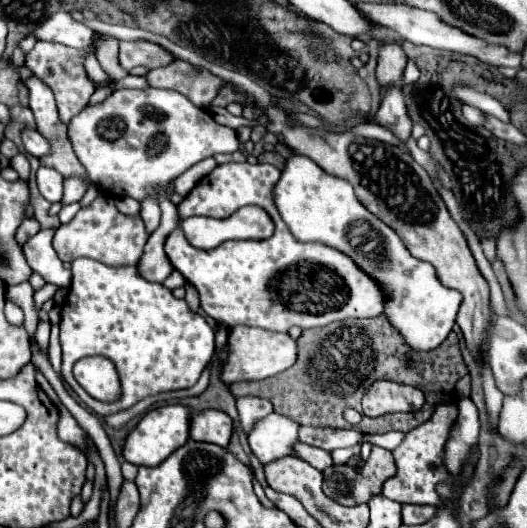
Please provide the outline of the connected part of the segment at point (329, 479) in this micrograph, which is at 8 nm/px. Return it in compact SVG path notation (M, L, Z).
M372 447L372 453L368 457L368 461L364 461L360 467L350 467L350 465L332 465L324 471L324 493L338 501L340 505L360 505L360 503L368 503L372 495L380 495L382 493L382 485L386 479L390 479L392 475L396 475L396 465L392 459L392 453L380 447Z

